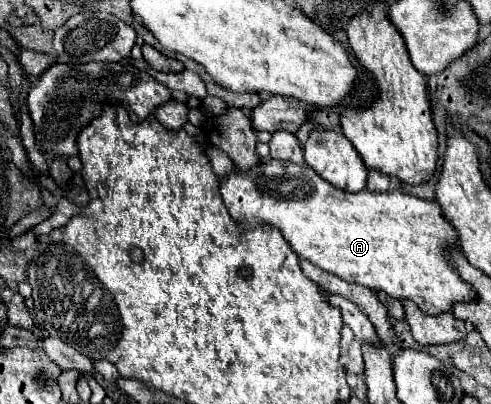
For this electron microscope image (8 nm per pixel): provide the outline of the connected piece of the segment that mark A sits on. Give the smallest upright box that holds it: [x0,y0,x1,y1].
[219,162,473,314]

